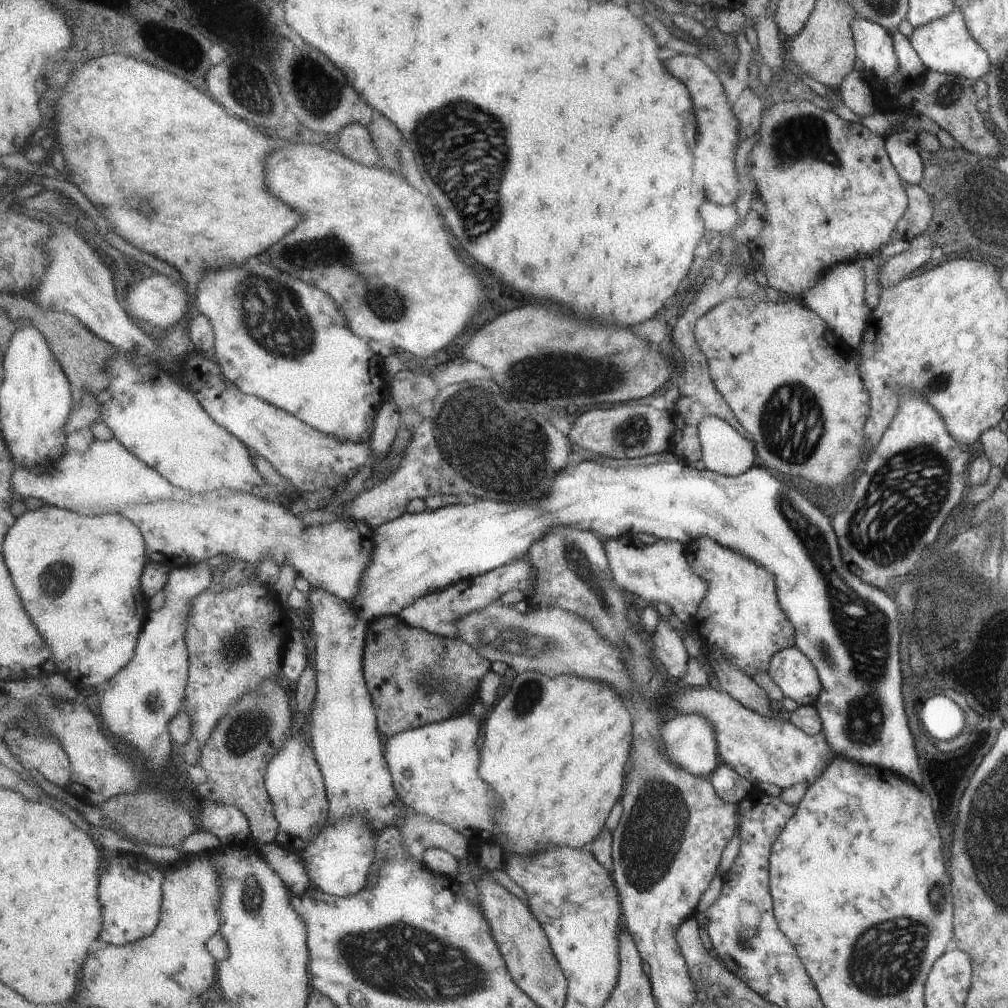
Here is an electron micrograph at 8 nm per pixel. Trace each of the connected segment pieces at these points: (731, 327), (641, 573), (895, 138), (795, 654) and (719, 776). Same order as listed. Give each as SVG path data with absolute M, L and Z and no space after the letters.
M734 298L725 301L702 317L698 322L696 334L699 350L708 360L710 379L724 396L725 402L733 408L736 421L752 436L752 444L756 446L753 449L766 469L778 471L780 474L788 474L788 476L799 476L818 486L838 486L852 476L852 472L860 464L862 450L866 450L864 428L865 420L868 419L870 413L869 395L860 379L859 365L861 363L858 360L858 354L851 351L843 341L840 341L815 311L800 302L794 302L794 300L754 303L750 299Z
M636 535L610 539L605 544L614 577L621 590L629 596L642 597L648 606L657 606L659 603L670 605L683 623L694 626L699 605L707 594L707 583L691 566L687 546L686 543L671 539L660 539L657 543L648 545Z
M905 129L896 131L885 140L888 159L903 183L920 185L923 179L923 163L916 144L916 134Z
M795 647L776 652L767 671L772 681L788 697L800 705L815 707L822 686L811 661Z
M721 762L720 765L709 774L718 796L725 802L740 803L751 794L754 784L744 776L738 775L732 767Z

